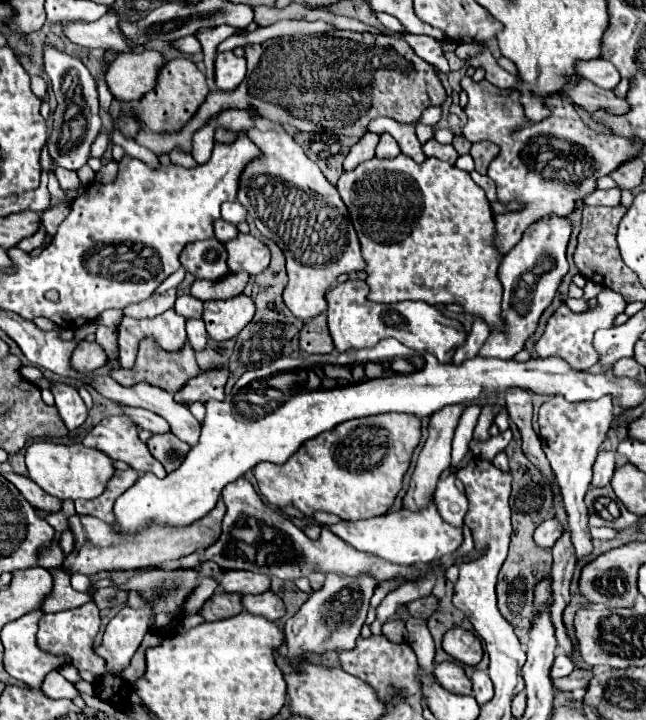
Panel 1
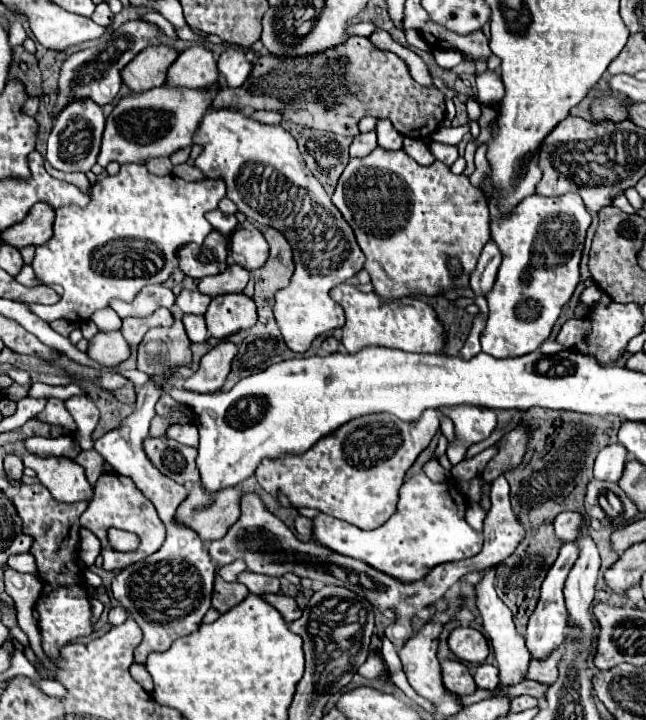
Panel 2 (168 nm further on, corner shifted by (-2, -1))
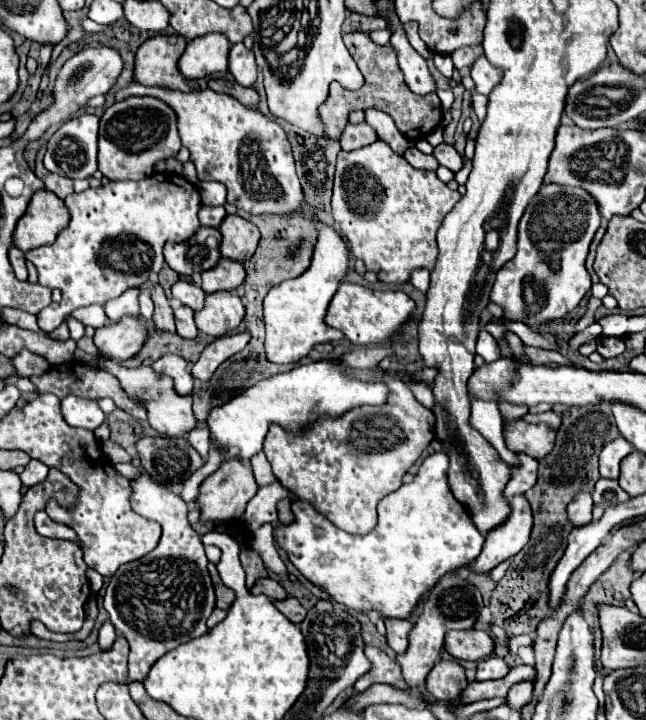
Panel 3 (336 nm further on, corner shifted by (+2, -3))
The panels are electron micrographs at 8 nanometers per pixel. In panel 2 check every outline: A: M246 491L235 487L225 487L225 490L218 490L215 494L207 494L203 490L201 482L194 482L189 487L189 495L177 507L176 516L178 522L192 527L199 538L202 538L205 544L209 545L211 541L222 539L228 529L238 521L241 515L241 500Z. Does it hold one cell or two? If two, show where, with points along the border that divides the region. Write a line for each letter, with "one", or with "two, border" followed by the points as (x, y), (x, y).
A: one

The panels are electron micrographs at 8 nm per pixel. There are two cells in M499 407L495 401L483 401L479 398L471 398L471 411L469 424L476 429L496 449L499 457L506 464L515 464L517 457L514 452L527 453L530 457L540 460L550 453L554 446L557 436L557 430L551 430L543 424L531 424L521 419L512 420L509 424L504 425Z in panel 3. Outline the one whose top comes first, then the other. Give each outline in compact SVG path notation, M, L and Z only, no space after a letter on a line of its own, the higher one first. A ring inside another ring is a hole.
M471 398L469 424L496 449L506 464L515 464L517 457L507 448L503 434L503 420L495 401Z
M515 419L503 426L503 434L511 452L527 453L540 460L553 448L557 430L551 430L543 424L531 424Z

